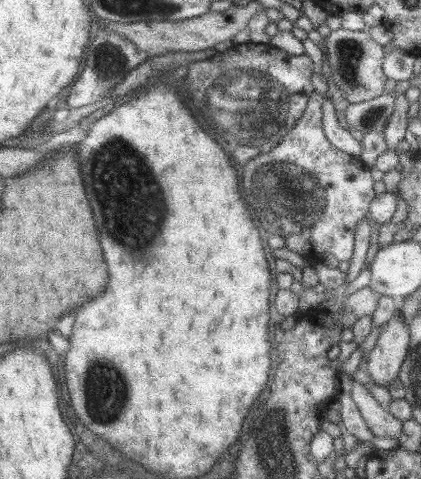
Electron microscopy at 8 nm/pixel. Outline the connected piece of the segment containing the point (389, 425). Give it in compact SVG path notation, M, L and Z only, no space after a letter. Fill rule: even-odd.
M352 379L350 398L359 410L367 429L375 438L393 438L399 440L403 422L393 417L387 410L377 403L369 391Z

